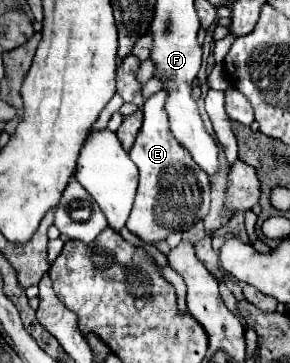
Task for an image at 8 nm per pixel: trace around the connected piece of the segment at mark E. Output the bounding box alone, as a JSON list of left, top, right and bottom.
[126,92,210,242]

